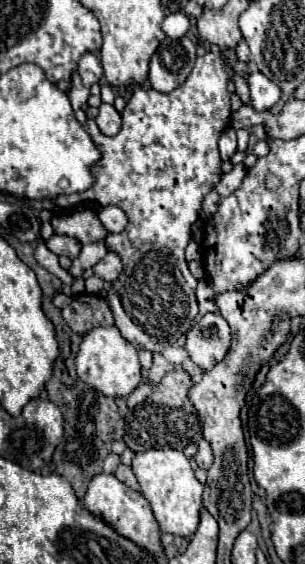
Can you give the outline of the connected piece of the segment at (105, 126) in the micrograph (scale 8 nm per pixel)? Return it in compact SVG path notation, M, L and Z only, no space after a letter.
M102 104L100 106L100 114L96 116L96 124L98 124L98 128L100 128L102 134L114 136L120 130L122 120L120 120L118 110L112 104Z

